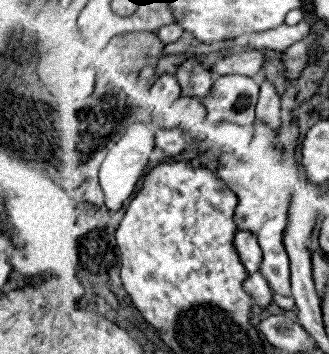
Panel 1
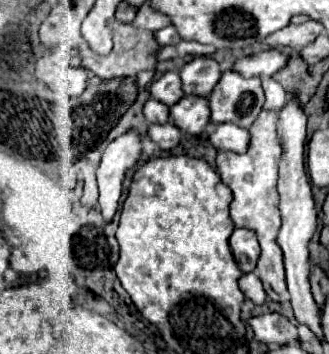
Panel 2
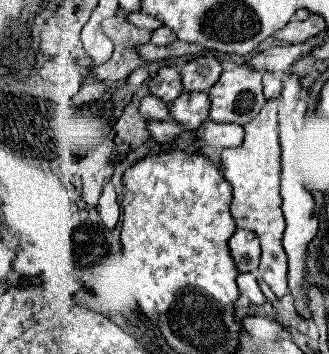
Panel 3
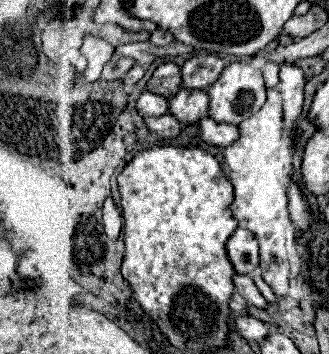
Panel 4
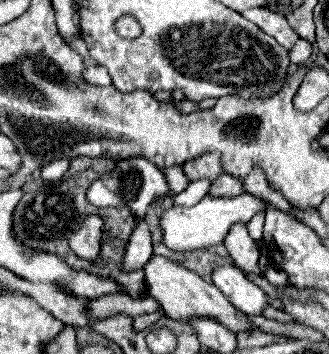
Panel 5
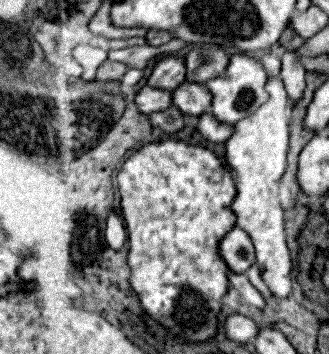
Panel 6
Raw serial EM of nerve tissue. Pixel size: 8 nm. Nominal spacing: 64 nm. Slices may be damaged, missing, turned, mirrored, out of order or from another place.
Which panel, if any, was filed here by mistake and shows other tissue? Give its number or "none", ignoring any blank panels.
5

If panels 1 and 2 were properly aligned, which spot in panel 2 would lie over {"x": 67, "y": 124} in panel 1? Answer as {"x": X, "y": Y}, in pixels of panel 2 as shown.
{"x": 63, "y": 121}

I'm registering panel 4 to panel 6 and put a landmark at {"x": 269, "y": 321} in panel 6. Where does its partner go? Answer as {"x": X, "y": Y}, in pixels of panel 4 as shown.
{"x": 270, "y": 322}

